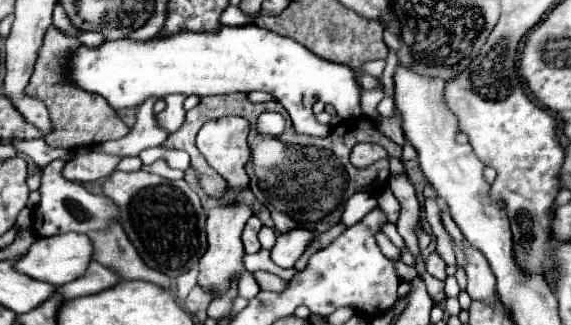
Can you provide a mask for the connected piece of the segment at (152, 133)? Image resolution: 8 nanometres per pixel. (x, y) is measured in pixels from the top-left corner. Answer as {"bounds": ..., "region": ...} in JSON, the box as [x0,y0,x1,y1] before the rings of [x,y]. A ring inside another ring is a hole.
{"bounds":[92,100,168,158],"region":[[[146,100],[146,104],[140,106],[140,110],[136,114],[136,122],[134,122],[134,126],[130,128],[130,132],[124,138],[120,138],[120,140],[108,140],[104,144],[94,146],[92,150],[124,158],[124,156],[138,156],[146,148],[160,146],[162,140],[166,140],[168,132],[164,132],[156,124],[154,110],[152,110],[154,102],[156,100]]]}

